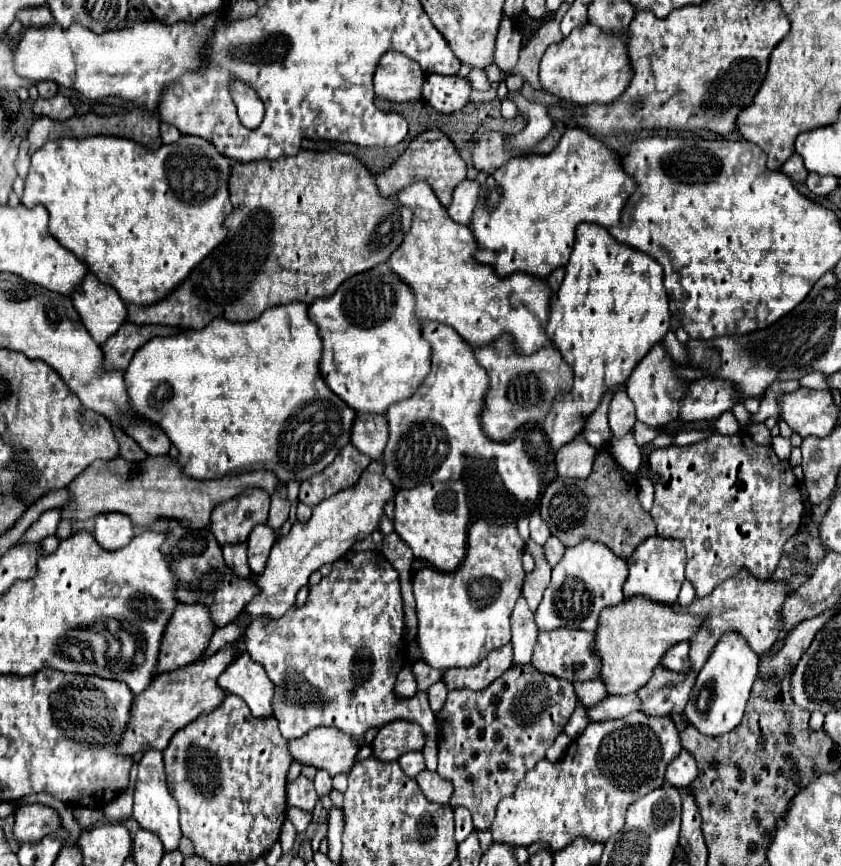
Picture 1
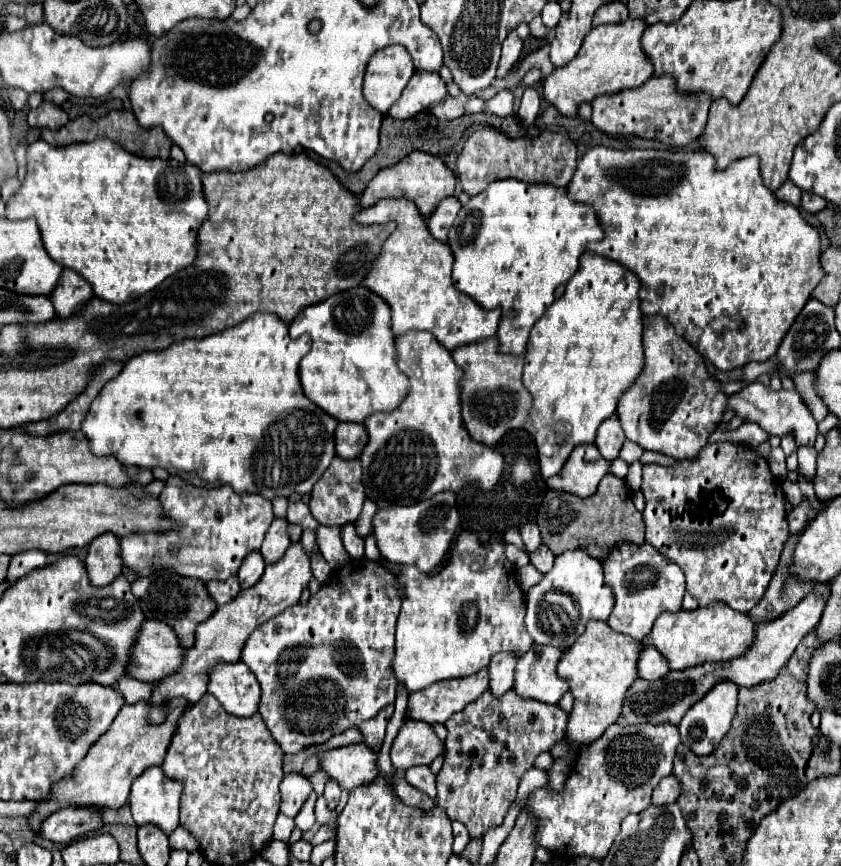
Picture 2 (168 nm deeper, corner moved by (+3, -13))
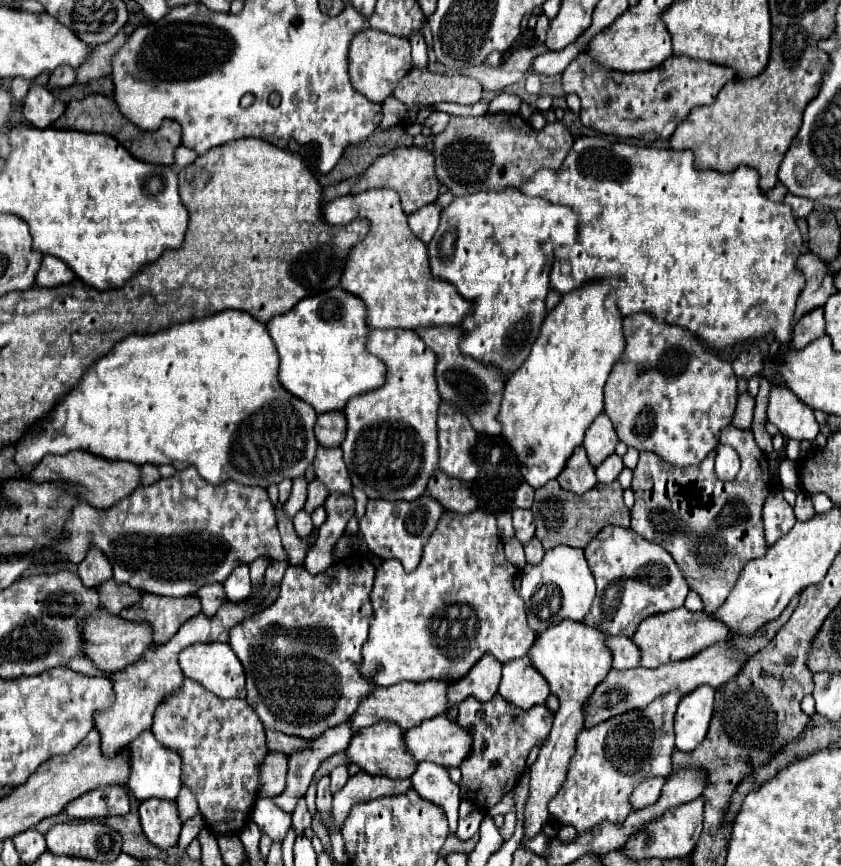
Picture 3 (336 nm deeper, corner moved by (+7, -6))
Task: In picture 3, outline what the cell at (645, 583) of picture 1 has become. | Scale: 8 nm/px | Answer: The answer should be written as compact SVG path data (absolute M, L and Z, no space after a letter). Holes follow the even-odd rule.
M608 525L604 527L584 549L588 567L596 579L596 597L590 607L590 613L584 617L584 623L590 627L600 629L604 635L622 635L622 637L632 637L640 621L644 621L648 615L658 615L672 611L676 607L684 605L684 599L690 591L684 575L680 573L676 561L670 557L666 549L660 545L654 545L652 541L646 541L632 529Z

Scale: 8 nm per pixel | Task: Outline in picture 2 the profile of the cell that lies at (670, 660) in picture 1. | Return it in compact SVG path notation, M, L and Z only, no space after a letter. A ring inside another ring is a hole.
M648 644L640 656L640 678L660 680L670 672L668 660L652 644Z

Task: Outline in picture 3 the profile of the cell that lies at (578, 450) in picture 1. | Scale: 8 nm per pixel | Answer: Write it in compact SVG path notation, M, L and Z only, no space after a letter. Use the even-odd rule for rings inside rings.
M578 447L576 453L572 453L564 473L558 477L558 483L562 489L582 495L586 491L590 491L598 481L594 475L594 467L590 465L584 447Z

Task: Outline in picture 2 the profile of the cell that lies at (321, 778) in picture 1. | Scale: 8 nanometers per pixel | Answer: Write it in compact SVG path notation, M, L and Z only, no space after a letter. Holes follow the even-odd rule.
M328 780L326 788L324 788L324 798L326 798L328 808L330 808L330 810L334 810L334 808L336 808L336 804L338 804L338 798L340 798L340 786L336 786L336 782L334 782L334 780Z

